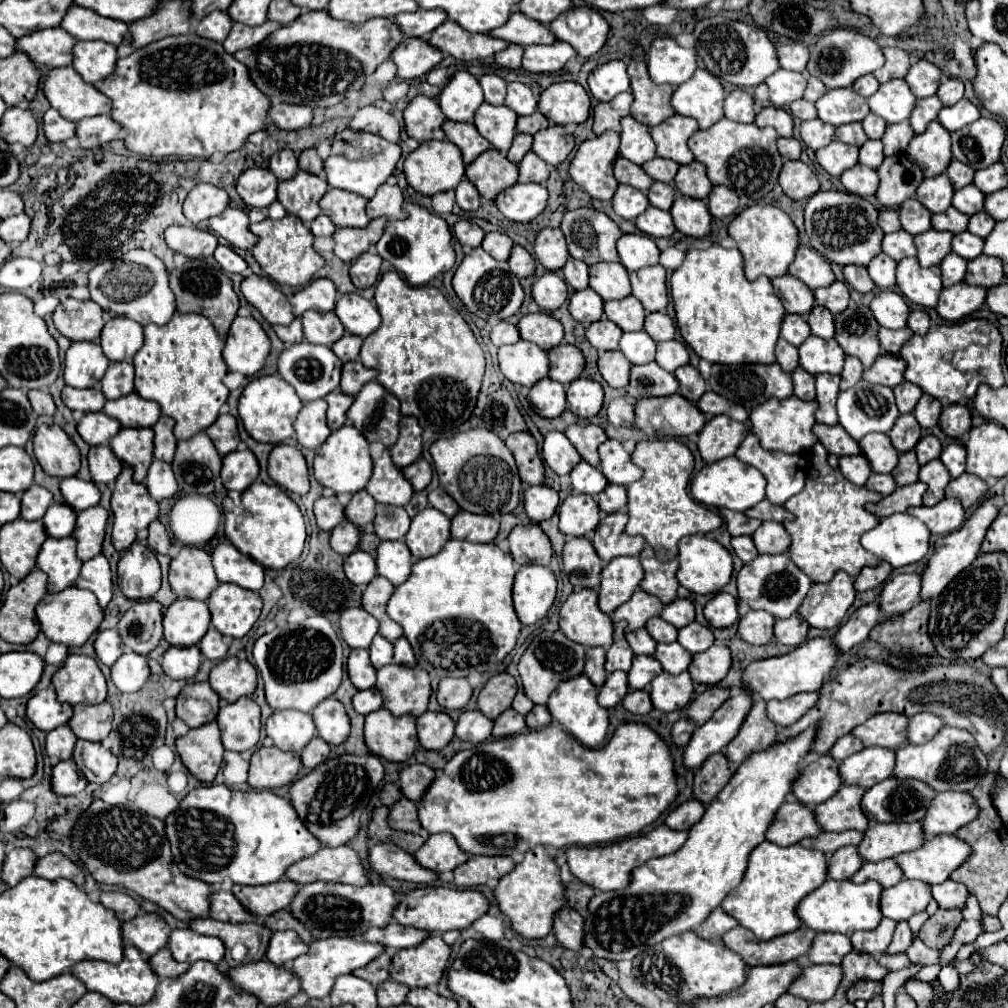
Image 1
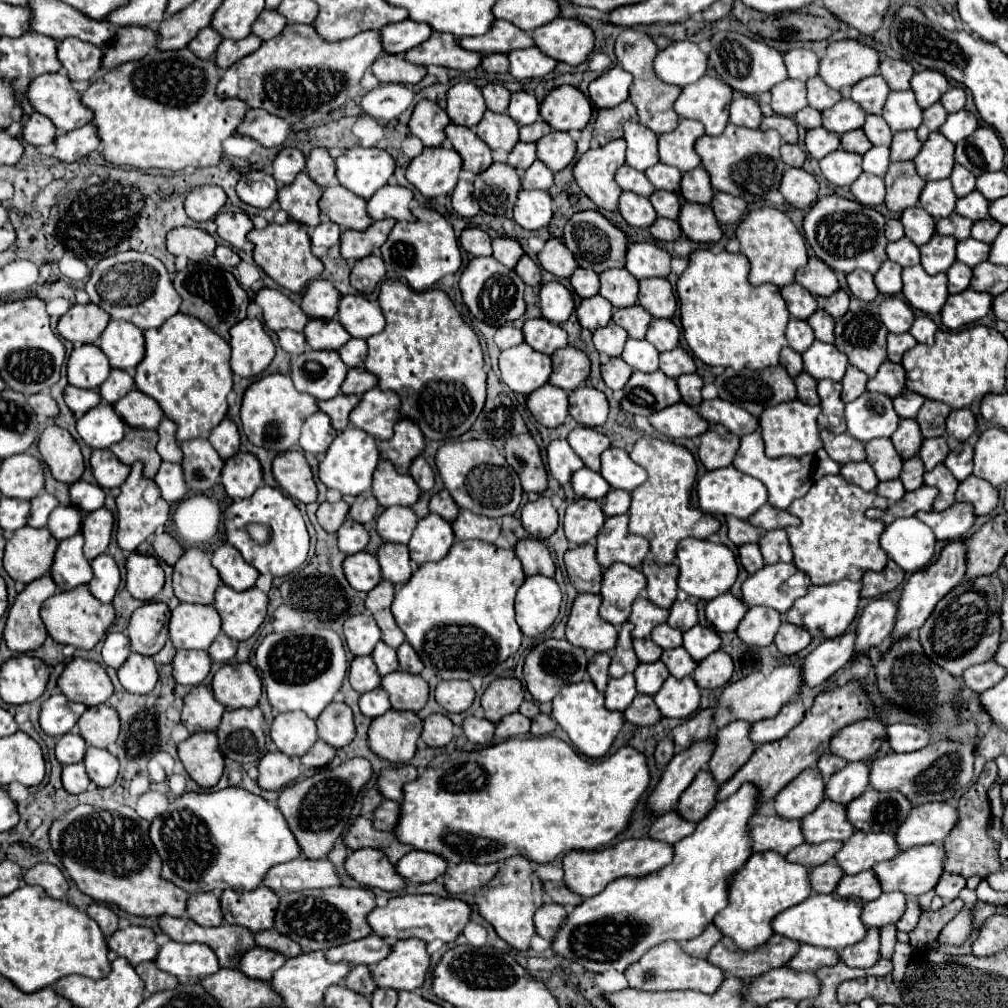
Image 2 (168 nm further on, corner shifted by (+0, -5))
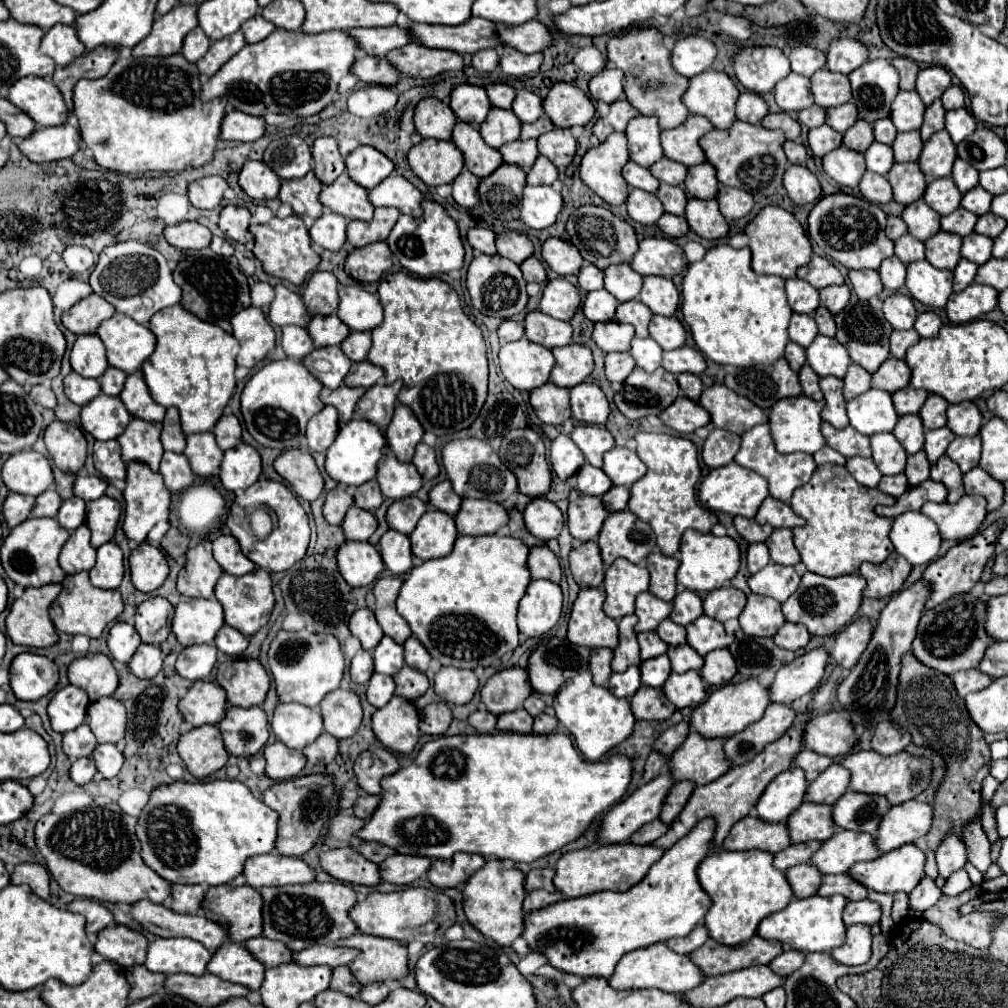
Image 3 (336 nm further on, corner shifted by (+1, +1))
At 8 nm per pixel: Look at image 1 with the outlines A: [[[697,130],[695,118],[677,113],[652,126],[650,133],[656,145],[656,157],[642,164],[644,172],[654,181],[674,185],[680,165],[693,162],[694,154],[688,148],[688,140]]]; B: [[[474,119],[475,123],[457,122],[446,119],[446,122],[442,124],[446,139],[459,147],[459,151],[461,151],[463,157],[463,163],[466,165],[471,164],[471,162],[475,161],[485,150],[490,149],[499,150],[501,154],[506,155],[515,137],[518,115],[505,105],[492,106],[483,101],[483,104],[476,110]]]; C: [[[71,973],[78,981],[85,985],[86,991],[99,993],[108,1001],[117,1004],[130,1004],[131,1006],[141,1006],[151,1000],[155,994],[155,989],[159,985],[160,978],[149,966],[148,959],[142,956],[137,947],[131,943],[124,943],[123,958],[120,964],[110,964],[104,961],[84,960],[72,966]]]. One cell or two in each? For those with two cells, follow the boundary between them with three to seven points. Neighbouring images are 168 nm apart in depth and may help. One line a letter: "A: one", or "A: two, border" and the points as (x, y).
A: two, border (656, 156), (659, 155), (672, 159), (679, 165)
B: two, border (475, 123), (479, 133), (494, 148)
C: one

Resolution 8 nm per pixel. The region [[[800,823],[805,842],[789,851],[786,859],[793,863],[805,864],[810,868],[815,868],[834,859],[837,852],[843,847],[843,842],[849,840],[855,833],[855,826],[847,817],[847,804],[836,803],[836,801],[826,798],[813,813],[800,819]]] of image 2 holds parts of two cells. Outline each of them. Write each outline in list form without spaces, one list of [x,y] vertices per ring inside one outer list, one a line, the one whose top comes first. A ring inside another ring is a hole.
[[[824,799],[813,813],[800,819],[805,842],[847,841],[855,833],[855,826],[847,817],[847,804]]]
[[[830,840],[818,844],[803,842],[802,845],[789,851],[786,859],[793,863],[805,864],[806,867],[815,868],[834,859],[841,847],[843,847],[842,841]]]

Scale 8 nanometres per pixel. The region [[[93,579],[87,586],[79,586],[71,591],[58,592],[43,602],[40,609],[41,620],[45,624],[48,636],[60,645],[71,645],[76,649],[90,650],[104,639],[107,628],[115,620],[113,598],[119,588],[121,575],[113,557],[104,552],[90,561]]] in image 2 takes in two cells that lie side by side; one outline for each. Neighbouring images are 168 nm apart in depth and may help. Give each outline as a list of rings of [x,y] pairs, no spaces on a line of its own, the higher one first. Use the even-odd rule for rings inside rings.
[[[108,552],[95,557],[90,564],[93,570],[93,579],[87,585],[90,595],[100,603],[112,603],[121,581],[118,565]]]
[[[79,586],[71,591],[58,592],[45,600],[40,609],[40,616],[48,636],[56,643],[90,650],[106,636],[107,628],[115,620],[115,610],[112,603],[103,604],[94,599],[87,586]]]

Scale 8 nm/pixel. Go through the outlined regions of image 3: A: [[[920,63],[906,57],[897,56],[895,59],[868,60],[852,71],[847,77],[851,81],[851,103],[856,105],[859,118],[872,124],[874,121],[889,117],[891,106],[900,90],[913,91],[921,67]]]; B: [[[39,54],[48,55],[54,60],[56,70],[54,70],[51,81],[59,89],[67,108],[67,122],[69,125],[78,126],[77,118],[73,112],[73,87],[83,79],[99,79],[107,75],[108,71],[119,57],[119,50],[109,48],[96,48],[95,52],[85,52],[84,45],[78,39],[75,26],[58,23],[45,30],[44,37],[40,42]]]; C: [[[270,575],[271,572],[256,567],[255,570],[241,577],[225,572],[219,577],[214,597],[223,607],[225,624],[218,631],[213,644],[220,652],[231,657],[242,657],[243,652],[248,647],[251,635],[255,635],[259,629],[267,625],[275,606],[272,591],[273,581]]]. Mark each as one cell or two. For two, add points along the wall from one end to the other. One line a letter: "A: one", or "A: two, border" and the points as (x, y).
A: two, border (891, 60), (891, 64), (898, 74), (898, 86), (901, 89)
B: two, border (84, 52), (67, 64), (56, 66)
C: two, border (224, 624), (237, 628), (248, 638)

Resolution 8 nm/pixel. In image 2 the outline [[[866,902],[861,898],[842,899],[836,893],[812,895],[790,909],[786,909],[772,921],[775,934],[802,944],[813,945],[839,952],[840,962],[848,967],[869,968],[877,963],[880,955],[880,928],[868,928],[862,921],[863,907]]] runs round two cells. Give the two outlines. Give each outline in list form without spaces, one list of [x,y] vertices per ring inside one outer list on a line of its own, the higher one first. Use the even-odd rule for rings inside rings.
[[[813,892],[812,895],[790,909],[786,909],[772,921],[775,934],[802,944],[813,945],[835,951],[853,946],[867,935],[868,924],[862,921],[863,907],[866,902],[861,898],[842,899],[836,893],[822,894]]]
[[[871,927],[867,935],[853,946],[839,952],[840,962],[848,967],[869,968],[877,963],[880,955],[880,928]]]

